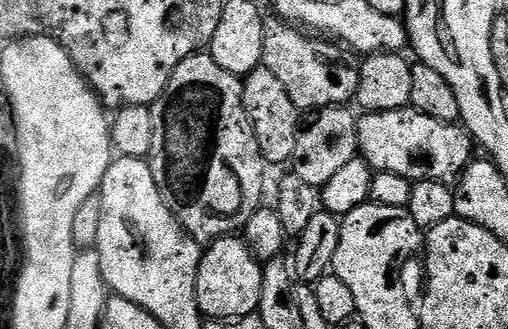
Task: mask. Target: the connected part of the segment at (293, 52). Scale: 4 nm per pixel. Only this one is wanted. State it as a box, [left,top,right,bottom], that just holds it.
[261,18,360,110]

